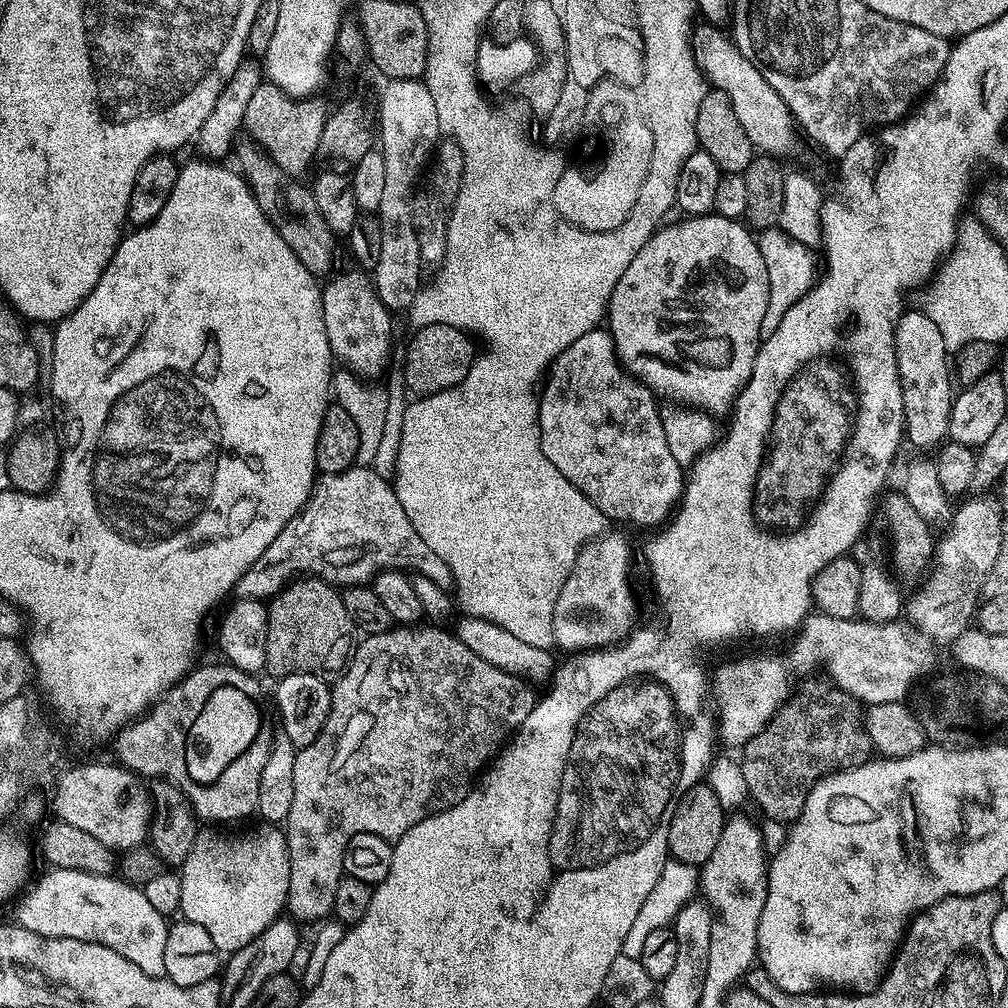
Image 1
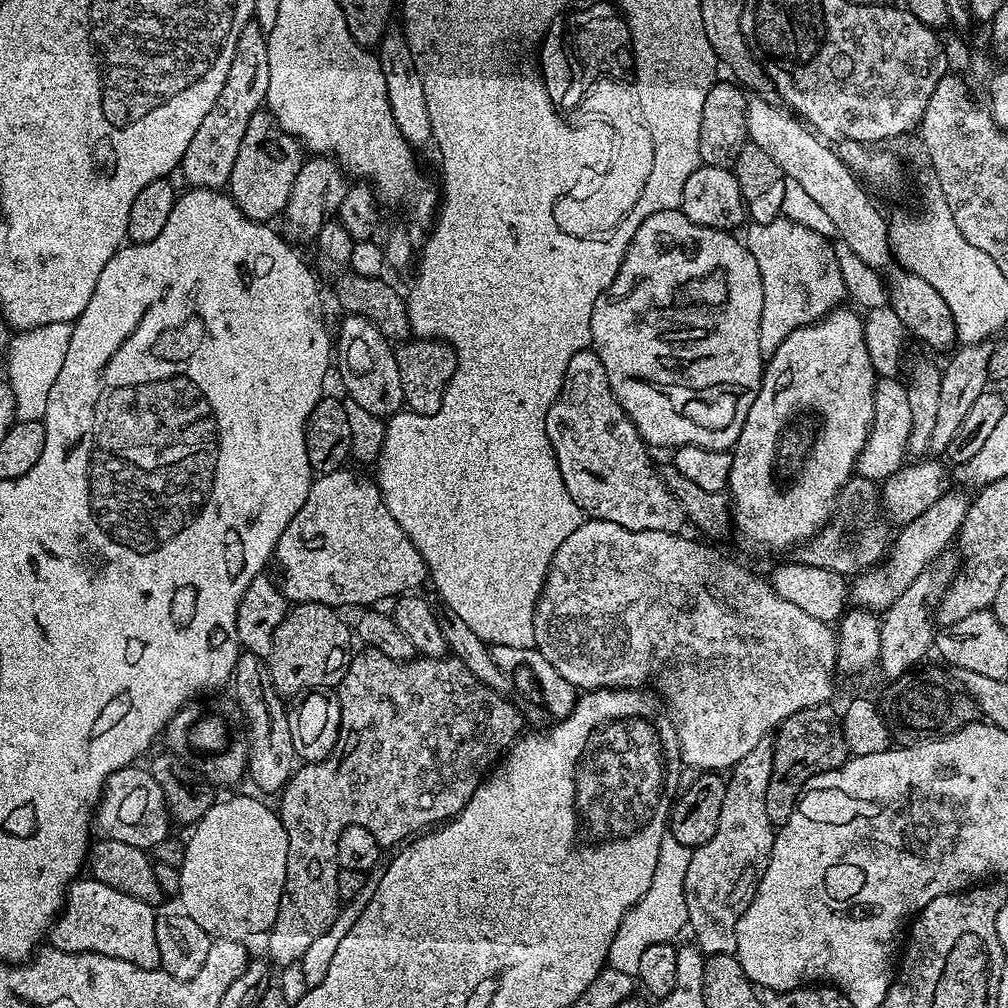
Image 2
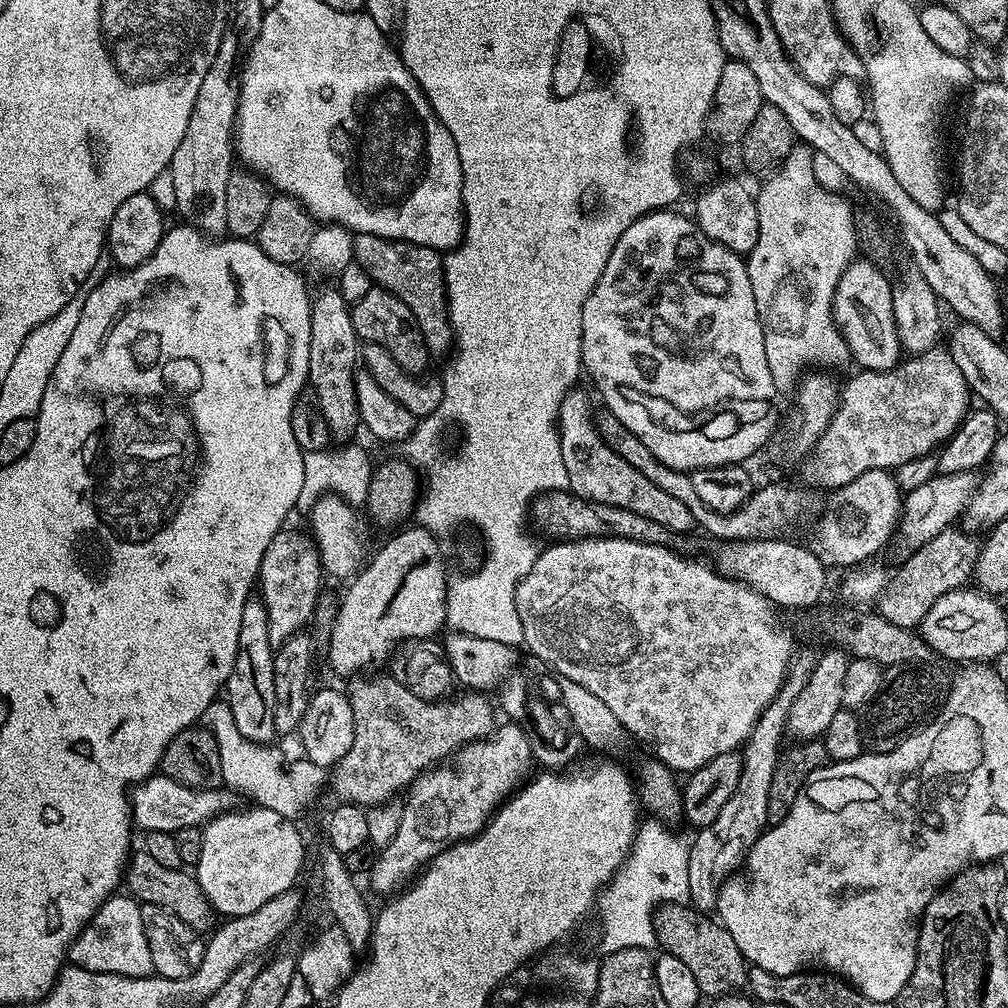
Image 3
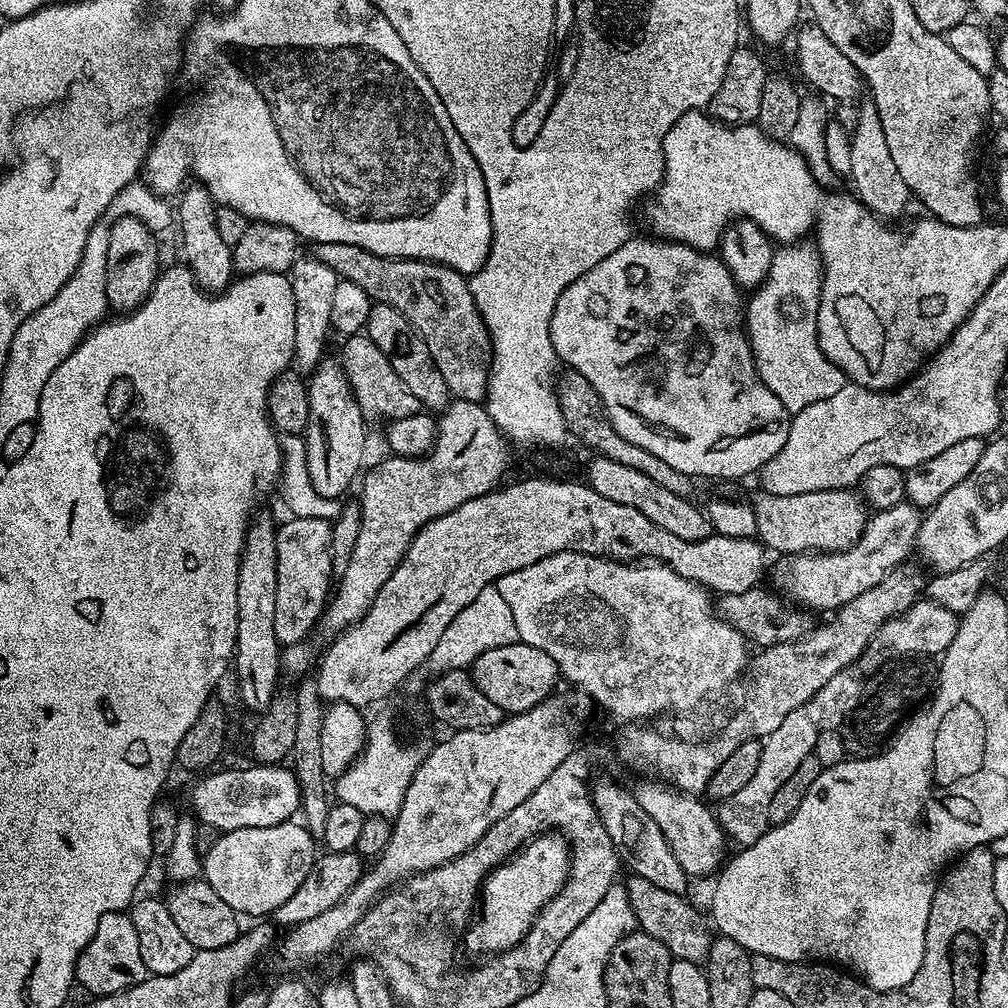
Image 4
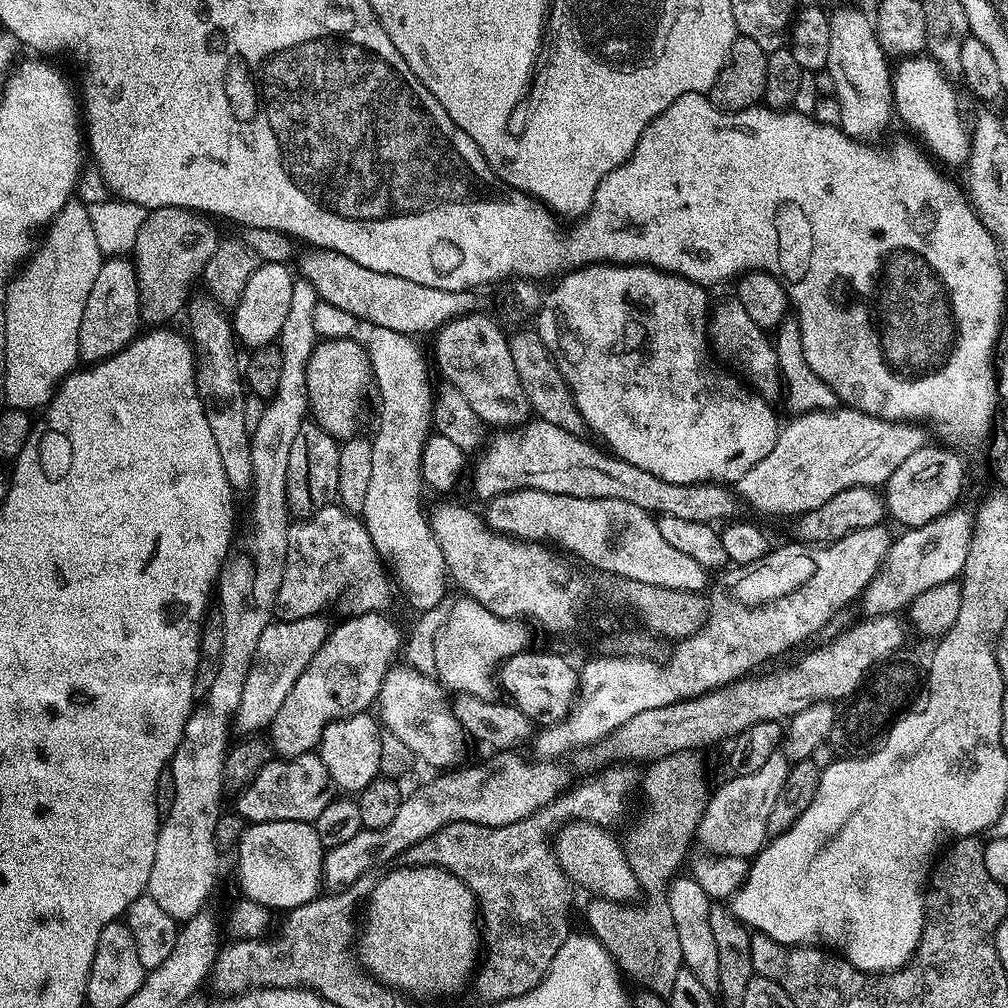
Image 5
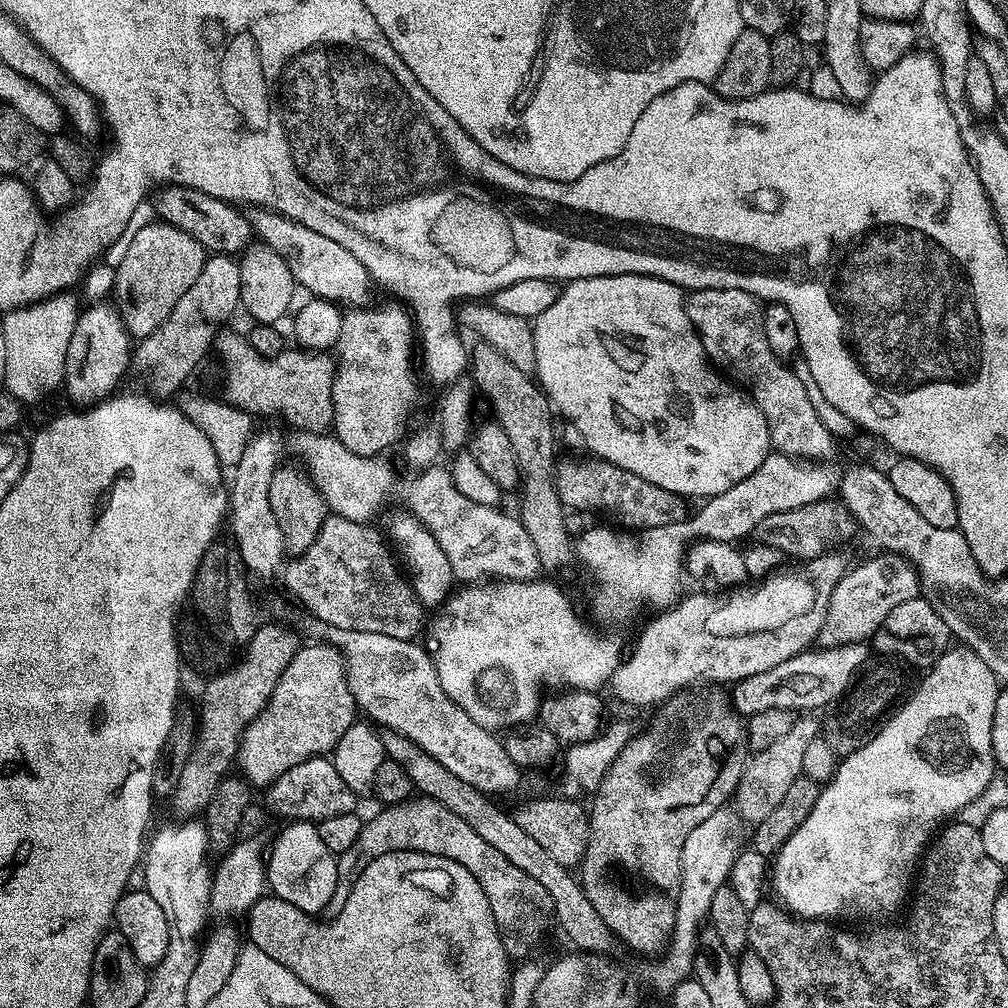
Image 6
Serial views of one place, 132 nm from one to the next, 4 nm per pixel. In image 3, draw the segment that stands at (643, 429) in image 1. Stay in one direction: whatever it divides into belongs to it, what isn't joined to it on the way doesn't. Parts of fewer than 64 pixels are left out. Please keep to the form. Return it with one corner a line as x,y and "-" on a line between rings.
580,386
573,387
572,391
564,396
558,417
558,431
562,446
562,462
566,462
568,488
575,495
581,496
583,500
591,500
595,505
605,504
614,508
625,508
634,514
640,514
642,518
650,518
654,522
658,522
658,526
668,528
673,534
693,531
694,525
690,510
686,510
686,506
682,506
682,502
678,502
678,498
666,494
666,490
658,490
658,486
654,486
654,482
650,482
650,478
646,478
646,474
638,474
638,470
634,470
634,466
630,466
630,462
626,462
626,458
614,454
614,450
610,450
610,446
606,446
606,442
601,438
594,423
592,400
580,389

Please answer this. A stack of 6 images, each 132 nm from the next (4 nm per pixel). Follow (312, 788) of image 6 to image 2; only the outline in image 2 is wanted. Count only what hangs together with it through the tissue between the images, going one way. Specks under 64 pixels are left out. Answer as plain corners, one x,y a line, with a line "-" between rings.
129,766
110,774
104,784
104,792
96,806
95,827
101,837
114,842
126,842
126,846
138,846
151,850
155,844
162,842
170,834
170,817
168,804
158,782
154,782
147,767

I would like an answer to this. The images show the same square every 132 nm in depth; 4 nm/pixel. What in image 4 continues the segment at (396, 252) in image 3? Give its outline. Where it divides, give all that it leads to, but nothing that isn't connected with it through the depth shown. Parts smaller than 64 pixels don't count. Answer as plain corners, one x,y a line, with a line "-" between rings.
346,242
317,244
314,251
315,260
322,262
322,266
330,266
337,278
349,280
360,286
371,300
394,306
394,310
406,317
410,326
414,326
414,330
422,338
422,342
426,342
430,358
434,358
434,366
438,366
438,374
442,374
449,393
455,399
480,402
487,397
488,370
492,363
492,339
470,294
465,273
456,272
453,268
429,260
403,260
370,254
370,250
362,250
362,246
350,246

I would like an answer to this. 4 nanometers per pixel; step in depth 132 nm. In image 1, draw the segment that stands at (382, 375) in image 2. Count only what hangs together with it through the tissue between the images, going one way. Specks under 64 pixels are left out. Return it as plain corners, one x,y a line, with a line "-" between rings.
353,269
323,285
323,322
333,357
344,360
351,371
368,374
366,372
380,371
388,360
393,317
378,298
371,275
363,269

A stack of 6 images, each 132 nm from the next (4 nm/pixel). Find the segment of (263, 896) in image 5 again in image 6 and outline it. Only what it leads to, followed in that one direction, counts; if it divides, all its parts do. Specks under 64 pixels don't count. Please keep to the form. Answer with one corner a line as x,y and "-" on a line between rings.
288,822
276,836
266,856
266,884
271,895
309,914
323,913
338,886
337,853
326,850
312,822

